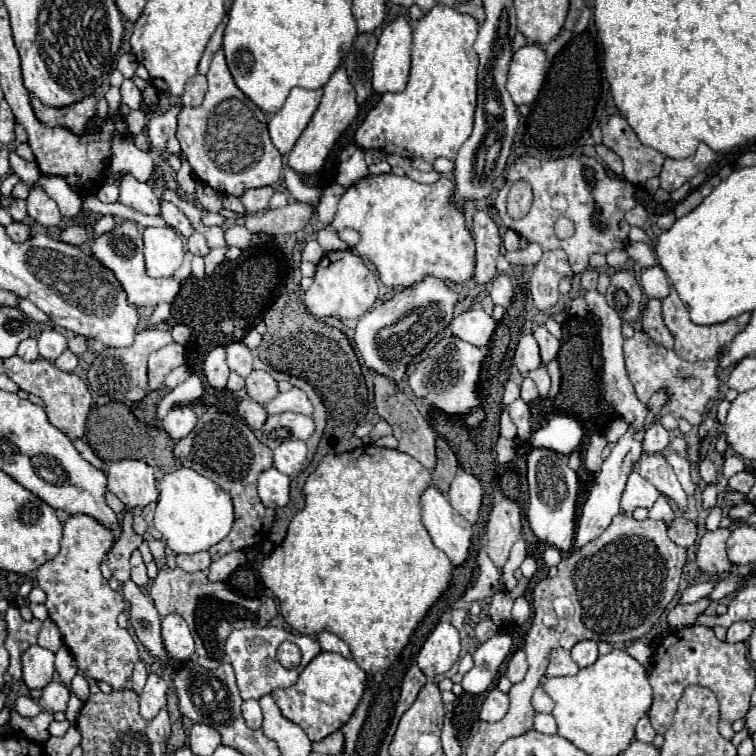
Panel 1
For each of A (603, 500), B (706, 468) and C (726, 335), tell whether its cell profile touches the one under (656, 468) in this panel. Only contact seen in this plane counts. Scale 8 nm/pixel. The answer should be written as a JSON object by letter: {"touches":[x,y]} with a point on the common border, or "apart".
{"A":{"touches":[638,461]},"B":"apart","C":"apart"}

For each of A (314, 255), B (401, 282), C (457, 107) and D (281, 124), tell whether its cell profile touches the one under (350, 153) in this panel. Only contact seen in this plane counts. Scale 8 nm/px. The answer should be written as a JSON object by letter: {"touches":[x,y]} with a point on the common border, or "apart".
{"A":"apart","B":{"touches":[357,180]},"C":{"touches":[360,146]},"D":"apart"}

